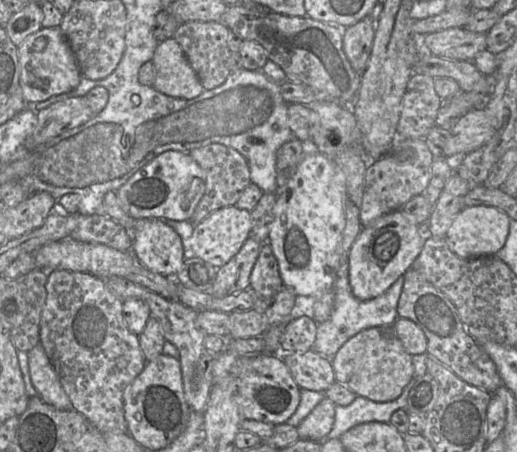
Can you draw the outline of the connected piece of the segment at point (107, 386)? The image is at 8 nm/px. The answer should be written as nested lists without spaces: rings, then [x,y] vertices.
[[[47,271],[45,288],[39,343],[54,367],[72,409],[82,414],[100,432],[128,434],[124,392],[142,372],[147,361],[140,348],[139,337],[129,331],[123,319],[123,300],[108,289],[103,279],[79,271]]]

